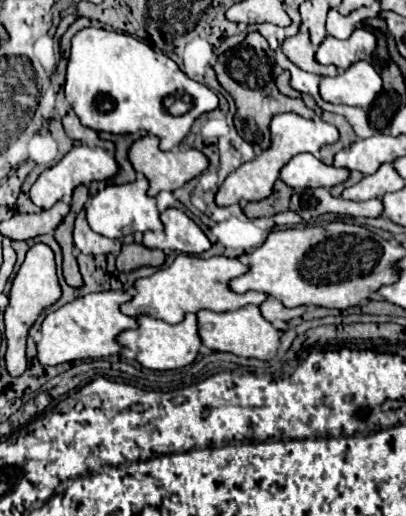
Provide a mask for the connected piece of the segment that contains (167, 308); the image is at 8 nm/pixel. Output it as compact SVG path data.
M180 253L170 267L160 269L146 279L136 279L134 281L136 295L132 297L132 301L124 303L120 307L120 311L124 315L130 315L130 317L150 315L150 317L162 319L166 323L180 323L184 319L184 313L198 313L202 309L226 313L226 311L236 311L244 305L264 303L268 297L264 293L248 291L244 295L238 295L238 293L232 293L228 289L228 281L242 275L244 271L248 271L248 265L244 265L238 259L228 259L228 257L202 259L196 255Z

